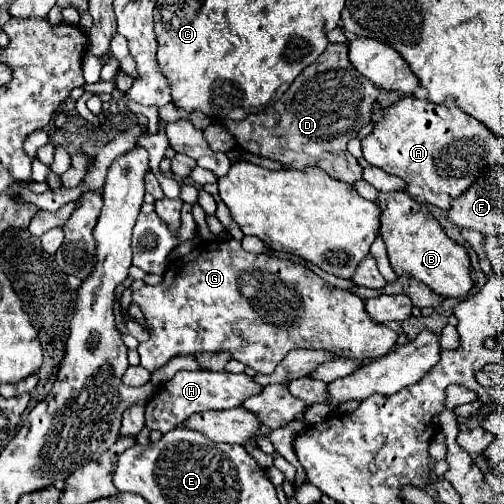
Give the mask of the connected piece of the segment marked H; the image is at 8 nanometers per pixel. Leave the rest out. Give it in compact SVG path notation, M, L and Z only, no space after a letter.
M179 370L165 386L147 402L145 406L145 424L149 430L161 430L163 434L171 428L179 426L195 412L203 410L225 410L237 408L245 398L255 396L263 390L249 374L233 374L233 372L213 372L213 370Z

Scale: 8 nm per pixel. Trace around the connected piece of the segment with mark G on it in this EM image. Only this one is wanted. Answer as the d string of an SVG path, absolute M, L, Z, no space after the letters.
M235 238L195 246L191 254L183 256L171 266L171 272L163 276L159 286L143 286L141 290L133 292L133 304L141 308L147 324L153 328L149 340L141 342L137 348L141 366L149 372L159 370L177 354L227 350L247 368L261 374L271 374L279 366L281 358L295 348L321 348L343 358L373 360L385 356L397 340L397 334L391 328L371 322L371 318L365 314L365 302L357 294L329 286L303 264L245 252Z

